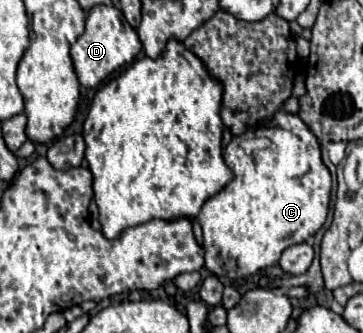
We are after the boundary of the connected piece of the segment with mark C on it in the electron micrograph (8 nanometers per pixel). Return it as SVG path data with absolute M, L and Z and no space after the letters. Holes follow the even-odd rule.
M280 111L268 125L234 137L224 149L224 163L232 169L234 181L210 197L196 217L202 227L206 269L214 275L226 275L228 279L254 275L276 265L286 247L304 243L324 225L332 179L322 163L316 137L298 115ZM256 137L268 137L272 145L246 155L240 143Z

